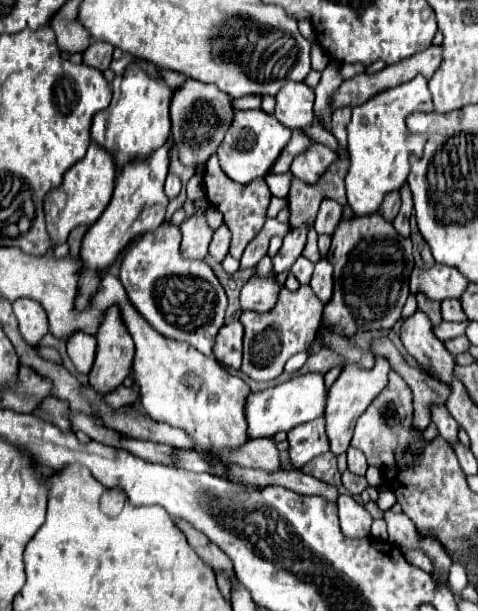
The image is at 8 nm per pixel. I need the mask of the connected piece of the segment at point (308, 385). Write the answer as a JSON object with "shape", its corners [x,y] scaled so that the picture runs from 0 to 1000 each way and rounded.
{"shape":[[[638,610],[617,614],[613,620],[584,627],[575,633],[550,637],[546,643],[525,643],[517,650],[517,709],[533,715],[571,715],[584,705],[605,705],[630,692],[646,692],[659,682],[676,679],[684,660],[684,633],[676,610]]]}

